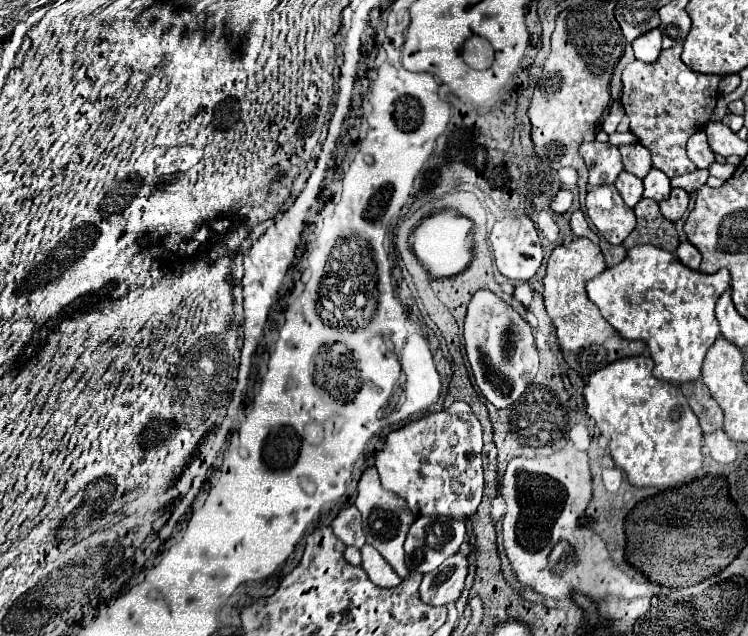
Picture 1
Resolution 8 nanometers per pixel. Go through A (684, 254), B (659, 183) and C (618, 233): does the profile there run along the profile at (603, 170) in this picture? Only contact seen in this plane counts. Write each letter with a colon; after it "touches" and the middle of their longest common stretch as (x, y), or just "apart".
A: apart
B: apart
C: touches (602, 184)

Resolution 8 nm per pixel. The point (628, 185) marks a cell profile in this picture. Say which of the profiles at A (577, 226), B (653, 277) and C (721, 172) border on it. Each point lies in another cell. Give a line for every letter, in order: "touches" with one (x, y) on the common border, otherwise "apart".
A: apart
B: apart
C: apart

